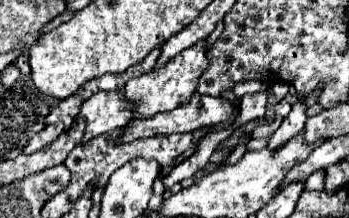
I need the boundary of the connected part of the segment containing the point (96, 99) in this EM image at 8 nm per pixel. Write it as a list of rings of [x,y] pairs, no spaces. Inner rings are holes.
[[[122,90],[114,92],[98,92],[82,104],[82,110],[76,118],[86,122],[84,144],[96,136],[102,136],[114,128],[122,128],[130,122],[126,116],[126,104],[122,104]]]

